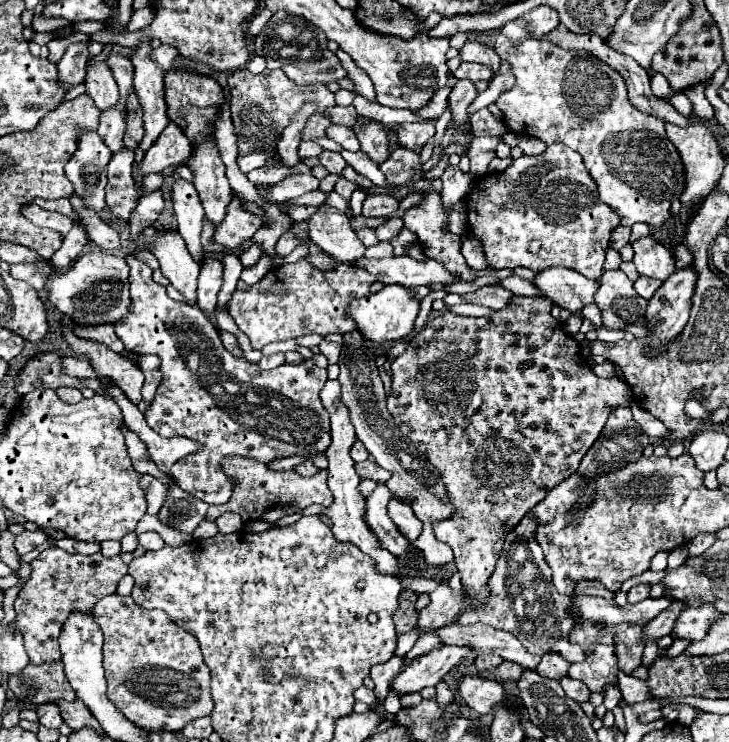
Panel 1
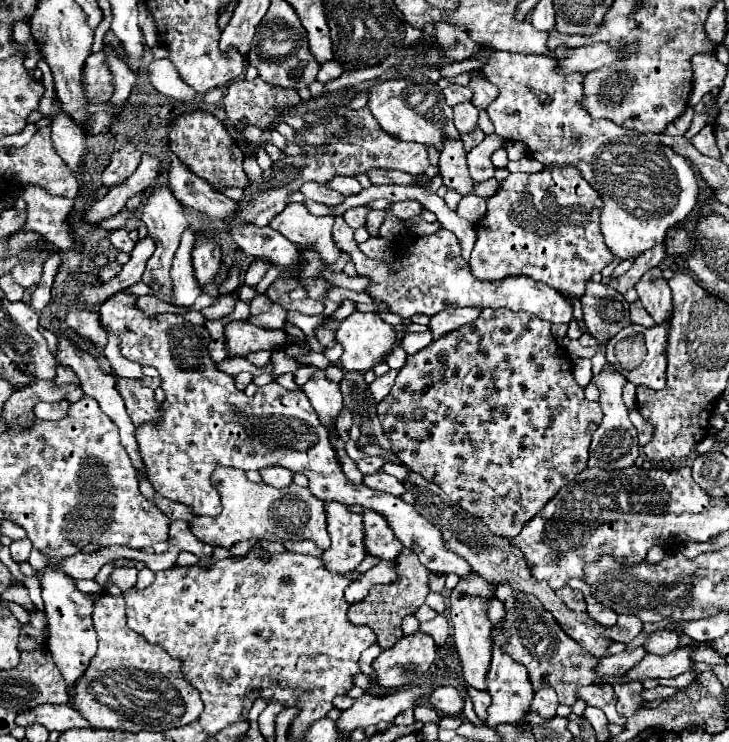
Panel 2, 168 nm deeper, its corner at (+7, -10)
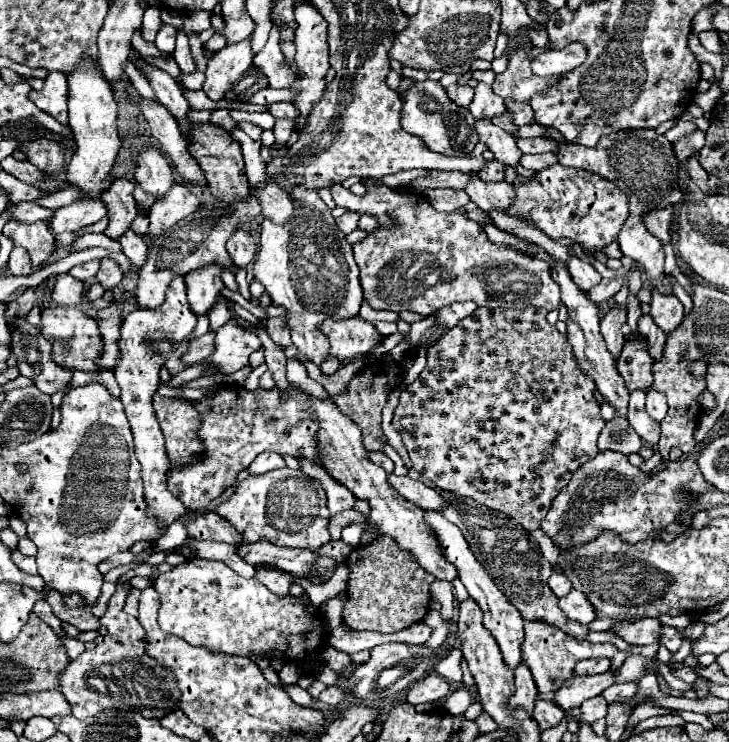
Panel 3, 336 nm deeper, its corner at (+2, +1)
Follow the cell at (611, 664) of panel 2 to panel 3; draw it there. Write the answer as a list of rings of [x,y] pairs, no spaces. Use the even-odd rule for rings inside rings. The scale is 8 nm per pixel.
[[[590,658],[590,660],[582,660],[580,664],[576,664],[574,674],[576,676],[592,676],[592,674],[604,674],[608,670],[610,670],[610,660]]]

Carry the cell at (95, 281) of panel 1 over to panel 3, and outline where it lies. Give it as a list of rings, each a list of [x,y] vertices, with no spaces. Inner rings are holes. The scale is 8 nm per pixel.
[[[176,180],[168,192],[168,196],[160,196],[150,208],[150,234],[160,234],[172,228],[184,216],[196,212],[200,208],[200,198],[180,180]]]

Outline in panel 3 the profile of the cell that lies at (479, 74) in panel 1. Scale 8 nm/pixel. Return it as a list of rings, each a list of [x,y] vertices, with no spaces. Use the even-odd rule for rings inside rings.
[[[452,84],[452,86],[446,88],[446,94],[448,94],[448,98],[450,98],[454,104],[458,104],[458,106],[462,106],[462,108],[468,108],[468,104],[472,102],[472,96],[474,96],[474,88]]]

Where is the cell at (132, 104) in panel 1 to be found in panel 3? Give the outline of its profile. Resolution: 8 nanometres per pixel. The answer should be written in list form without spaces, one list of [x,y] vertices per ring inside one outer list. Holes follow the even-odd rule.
[[[118,178],[102,194],[102,200],[106,202],[106,208],[108,208],[108,214],[106,214],[108,228],[104,230],[104,234],[112,240],[120,240],[120,236],[124,236],[124,232],[130,230],[132,220],[138,216],[132,192],[134,192],[134,182],[126,178]]]

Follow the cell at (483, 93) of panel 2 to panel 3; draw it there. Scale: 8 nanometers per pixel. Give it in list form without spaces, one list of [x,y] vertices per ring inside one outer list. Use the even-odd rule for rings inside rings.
[[[478,84],[476,96],[468,106],[468,110],[474,116],[474,120],[492,120],[494,116],[502,116],[506,112],[506,106],[504,106],[504,100],[496,96],[490,86]]]

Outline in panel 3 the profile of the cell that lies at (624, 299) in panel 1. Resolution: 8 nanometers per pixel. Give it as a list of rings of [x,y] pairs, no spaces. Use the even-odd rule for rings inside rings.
[[[570,256],[568,270],[572,274],[572,280],[580,286],[582,292],[586,292],[588,288],[600,284],[600,280],[602,280],[602,276],[596,272],[596,268],[592,264],[588,264],[588,262],[584,262],[584,260],[576,258],[576,256]]]

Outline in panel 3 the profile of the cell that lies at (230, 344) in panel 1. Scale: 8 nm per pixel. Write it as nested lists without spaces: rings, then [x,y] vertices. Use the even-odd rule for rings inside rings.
[[[208,332],[200,338],[192,338],[182,360],[184,360],[184,366],[192,366],[192,364],[198,364],[198,362],[204,362],[204,358],[214,350],[214,332]]]

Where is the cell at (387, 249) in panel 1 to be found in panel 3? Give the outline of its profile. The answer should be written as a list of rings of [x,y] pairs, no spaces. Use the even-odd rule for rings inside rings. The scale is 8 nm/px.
[[[362,180],[366,186],[364,196],[354,196],[350,190],[342,186],[332,186],[332,196],[334,202],[348,212],[358,212],[358,214],[370,214],[378,220],[378,228],[370,232],[364,240],[356,242],[352,246],[354,250],[354,260],[360,268],[360,282],[364,290],[364,300],[374,308],[374,310],[394,310],[394,312],[418,312],[418,314],[434,314],[440,308],[454,304],[454,302],[464,302],[472,300],[478,306],[486,308],[546,308],[546,310],[556,310],[560,306],[560,288],[558,284],[550,278],[548,262],[530,258],[530,256],[520,256],[520,252],[508,248],[508,246],[498,246],[488,240],[484,228],[470,220],[466,216],[466,210],[454,210],[454,212],[438,212],[430,206],[428,200],[418,198],[412,192],[406,190],[394,190],[388,188],[382,180]]]

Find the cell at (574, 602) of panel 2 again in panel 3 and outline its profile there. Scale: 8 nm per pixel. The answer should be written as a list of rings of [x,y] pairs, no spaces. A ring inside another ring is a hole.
[[[554,572],[554,574],[550,576],[548,584],[550,584],[550,590],[552,590],[558,598],[566,596],[566,594],[572,590],[572,584],[566,580],[566,576],[560,576],[558,572]]]

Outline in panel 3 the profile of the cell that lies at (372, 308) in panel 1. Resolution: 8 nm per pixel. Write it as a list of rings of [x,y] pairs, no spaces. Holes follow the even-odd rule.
[[[360,316],[348,320],[324,320],[320,322],[320,332],[328,336],[330,350],[328,354],[338,360],[352,360],[356,356],[370,354],[372,348],[380,344],[376,326],[364,322]]]

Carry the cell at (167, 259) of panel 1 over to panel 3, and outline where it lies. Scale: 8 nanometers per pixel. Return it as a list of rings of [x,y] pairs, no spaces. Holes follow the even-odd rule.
[[[148,146],[138,152],[136,180],[146,192],[152,192],[156,198],[170,190],[170,186],[174,184],[174,172],[162,150]]]

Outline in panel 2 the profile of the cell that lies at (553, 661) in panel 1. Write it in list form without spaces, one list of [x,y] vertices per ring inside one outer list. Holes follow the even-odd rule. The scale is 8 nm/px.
[[[543,687],[535,693],[533,703],[531,703],[531,711],[537,711],[541,717],[551,719],[555,715],[557,705],[559,705],[559,701],[557,701],[555,691],[551,691],[551,687]]]

